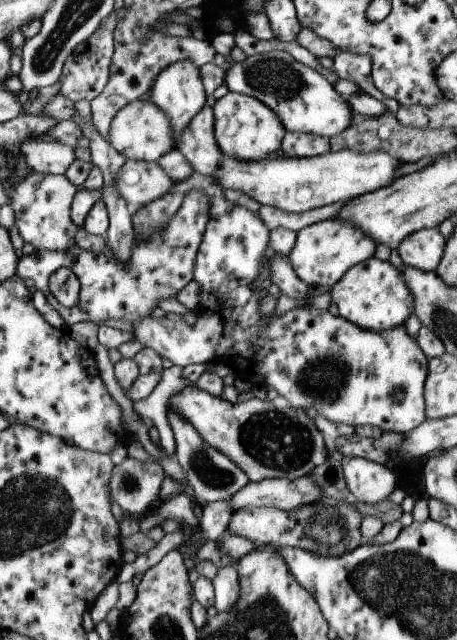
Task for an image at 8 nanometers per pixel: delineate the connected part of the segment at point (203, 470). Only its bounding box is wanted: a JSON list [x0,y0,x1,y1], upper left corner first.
[167,407,250,509]

